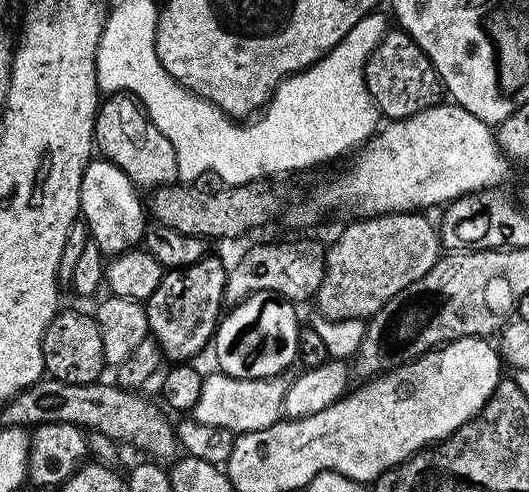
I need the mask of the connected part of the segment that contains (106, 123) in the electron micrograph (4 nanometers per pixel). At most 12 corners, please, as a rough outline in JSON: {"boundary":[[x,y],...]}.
{"boundary":[[130,94],[95,113],[93,146],[136,188],[179,178],[173,144]]}

